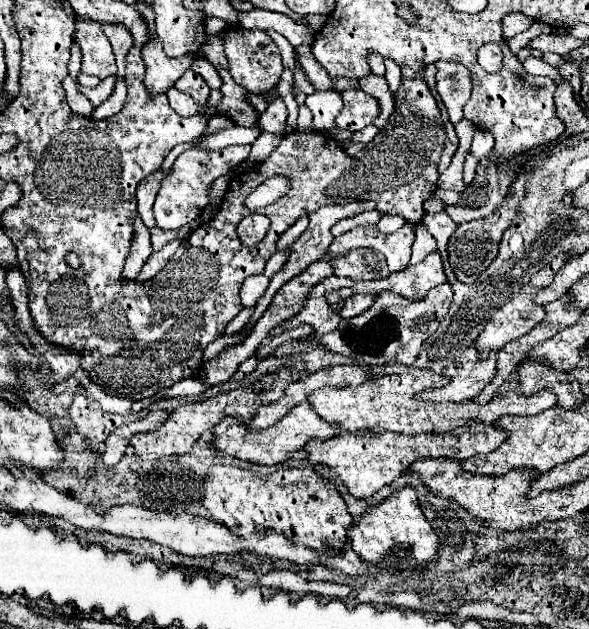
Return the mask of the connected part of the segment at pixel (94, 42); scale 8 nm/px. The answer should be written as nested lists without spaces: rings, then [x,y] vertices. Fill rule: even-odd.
[[[99,32],[99,36],[75,36],[75,42],[79,44],[83,52],[83,64],[81,72],[93,74],[97,78],[113,76],[117,74],[117,68],[107,68],[107,52],[105,52],[105,34]]]

